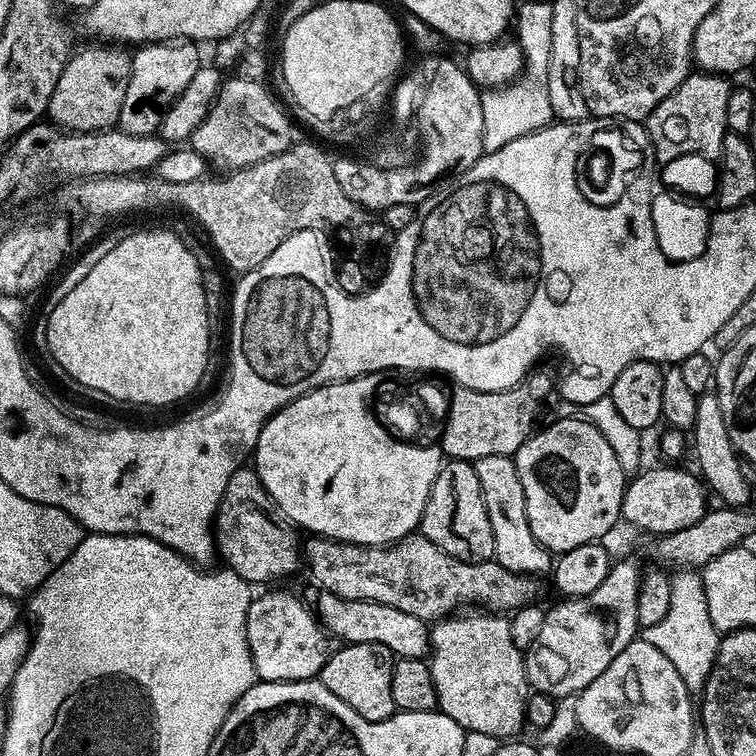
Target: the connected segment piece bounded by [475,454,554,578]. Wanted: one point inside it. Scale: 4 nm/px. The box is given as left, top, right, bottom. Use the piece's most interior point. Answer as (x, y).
(515, 548)

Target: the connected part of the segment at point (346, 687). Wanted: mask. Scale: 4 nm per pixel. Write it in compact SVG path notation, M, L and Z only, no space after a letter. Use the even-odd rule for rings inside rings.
M344 644L328 657L326 666L322 666L319 682L330 690L330 694L342 698L362 718L370 722L382 722L395 716L398 709L394 706L394 693L390 690L393 661L386 646L381 644Z

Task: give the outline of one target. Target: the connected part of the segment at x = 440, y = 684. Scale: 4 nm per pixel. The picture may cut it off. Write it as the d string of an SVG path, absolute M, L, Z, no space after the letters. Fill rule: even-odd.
M456 614L451 618L441 618L431 625L430 628L430 667L434 678L434 690L436 691L436 702L439 711L445 712L458 726L472 732L478 731L481 734L494 735L499 738L512 738L520 727L525 727L526 713L528 711L528 697L530 695L530 685L528 675L524 669L524 652L516 645L516 636L512 633L512 624L507 615L504 614L480 614L484 616L464 616L468 614Z

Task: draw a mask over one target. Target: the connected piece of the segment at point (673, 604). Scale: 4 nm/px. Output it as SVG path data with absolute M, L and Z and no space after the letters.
M680 570L675 575L671 577L670 610L666 610L666 618L662 618L658 626L643 629L642 638L650 642L654 650L662 650L662 654L670 658L689 692L700 694L710 678L722 636L716 631L714 622L710 622L710 610L706 610L703 575L696 570Z

